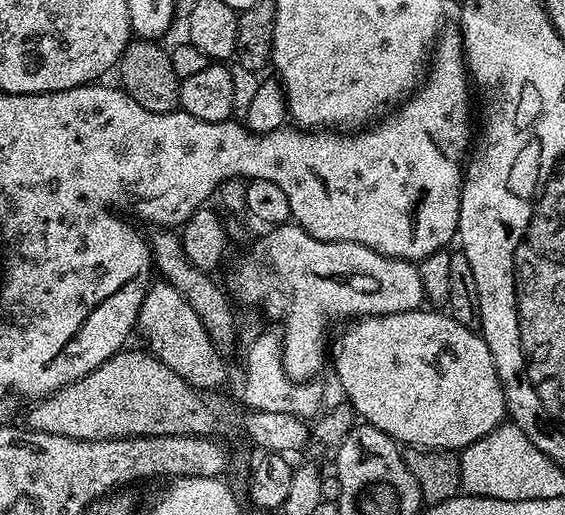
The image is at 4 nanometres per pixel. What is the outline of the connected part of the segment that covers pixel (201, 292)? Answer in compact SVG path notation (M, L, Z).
M172 229L156 231L153 237L149 238L149 248L152 250L153 266L159 276L180 292L190 307L198 313L198 318L205 325L206 331L216 343L222 341L236 341L238 337L238 319L232 310L232 305L228 302L228 297L211 281L209 274L205 270L194 267L185 254L184 245L179 234Z

